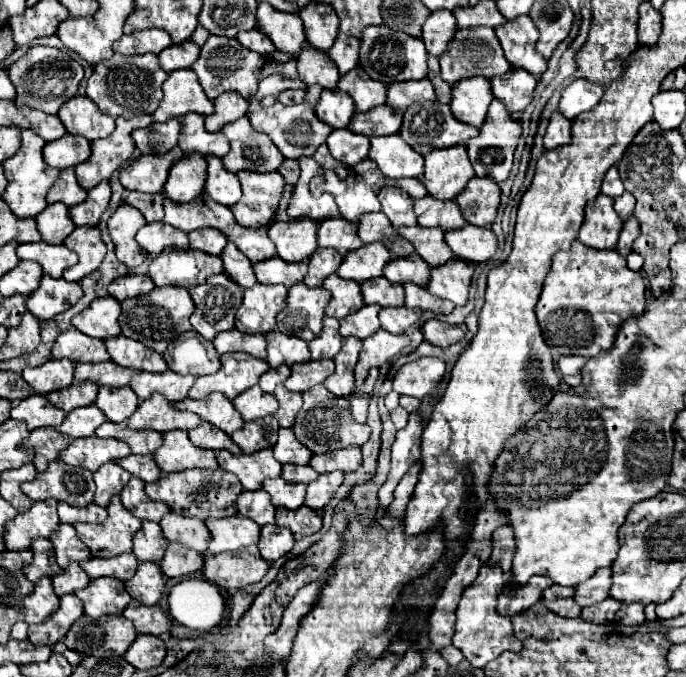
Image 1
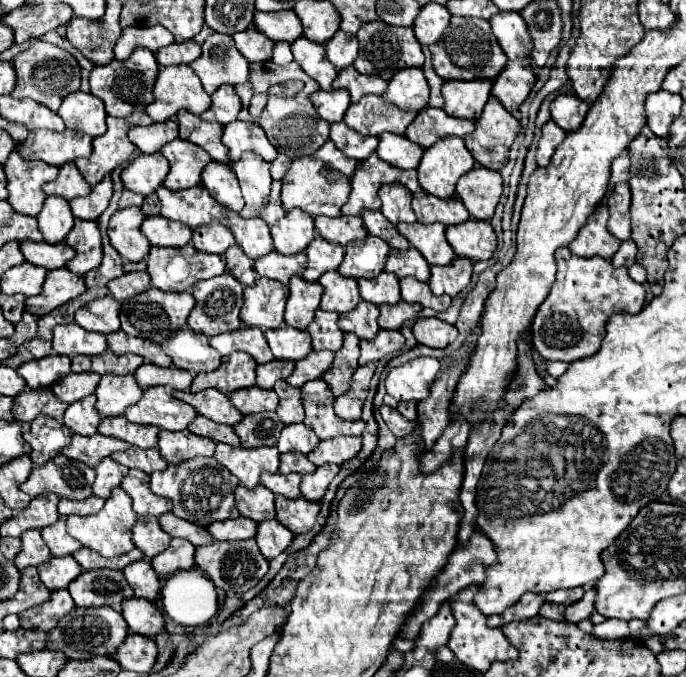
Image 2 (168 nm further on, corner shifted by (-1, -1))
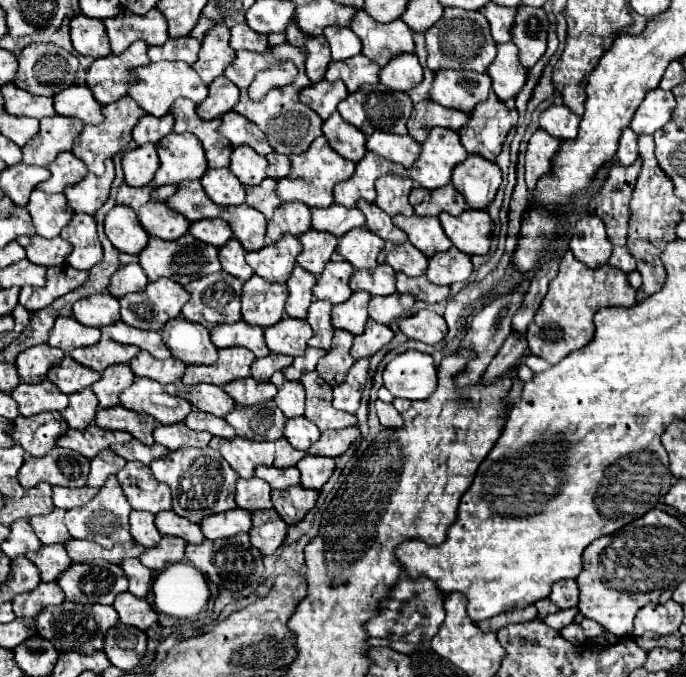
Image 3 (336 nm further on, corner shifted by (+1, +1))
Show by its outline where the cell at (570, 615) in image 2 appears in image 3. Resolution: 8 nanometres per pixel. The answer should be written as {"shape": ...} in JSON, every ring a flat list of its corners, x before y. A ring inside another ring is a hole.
{"shape":[[572,607,572,609,560,609,558,613,546,617,546,625,550,625,550,627,554,627,554,629,560,631,560,629,564,629,566,625,570,625,578,613,580,613,578,607]]}

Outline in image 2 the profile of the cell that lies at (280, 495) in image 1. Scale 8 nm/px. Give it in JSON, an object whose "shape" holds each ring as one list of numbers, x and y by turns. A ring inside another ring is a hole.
{"shape":[[262,473,262,477,260,477,260,483,264,487,268,487,272,493,284,495,288,499,300,497,300,481,302,481,302,475,298,475,298,473,288,473,288,475]]}

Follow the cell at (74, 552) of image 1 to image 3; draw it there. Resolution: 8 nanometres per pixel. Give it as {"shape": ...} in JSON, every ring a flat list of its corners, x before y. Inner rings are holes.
{"shape":[[54,509,48,515,30,519,30,525,34,527,38,539,44,545,54,545,54,543,66,543,70,539,70,533,66,531,66,525,62,521,64,521,64,511]]}

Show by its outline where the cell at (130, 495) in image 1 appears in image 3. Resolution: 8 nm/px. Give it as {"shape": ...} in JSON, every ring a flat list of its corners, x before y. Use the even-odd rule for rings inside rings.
{"shape":[[136,461,126,463,126,467,118,471,118,481,132,509,148,511,154,515,160,511,172,509,170,487,166,487,164,483,158,483,150,467]]}

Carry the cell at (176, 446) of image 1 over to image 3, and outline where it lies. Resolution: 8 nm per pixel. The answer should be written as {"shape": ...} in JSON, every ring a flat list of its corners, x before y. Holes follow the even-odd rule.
{"shape":[[182,423,176,425,158,425,154,429,154,441,168,447,168,451,176,451,180,447,206,447,212,435,206,431,192,431]]}

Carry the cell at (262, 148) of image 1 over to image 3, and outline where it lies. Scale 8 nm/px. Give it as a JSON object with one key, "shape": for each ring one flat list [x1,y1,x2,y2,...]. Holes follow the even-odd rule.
{"shape":[[228,111,222,117,218,131,230,141,232,147,248,145,254,151,258,151,258,155,268,155,270,151,274,151,270,147,270,143,266,141,266,135,262,135,262,131,254,123,250,123,246,117,242,117,234,111]]}

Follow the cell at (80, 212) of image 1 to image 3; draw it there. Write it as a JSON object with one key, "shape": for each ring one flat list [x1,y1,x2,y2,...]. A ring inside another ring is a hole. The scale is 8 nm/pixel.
{"shape":[[106,159,106,173,102,177,88,173,86,179,64,191,68,205,72,207,74,213,94,215,110,197,112,181,114,181,114,163,112,159]]}

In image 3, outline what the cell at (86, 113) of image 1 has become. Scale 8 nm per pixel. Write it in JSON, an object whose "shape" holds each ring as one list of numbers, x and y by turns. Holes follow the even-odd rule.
{"shape":[[72,85,58,95,54,95,54,109,62,117,76,117,86,125,102,123,102,105,94,99,88,87]]}

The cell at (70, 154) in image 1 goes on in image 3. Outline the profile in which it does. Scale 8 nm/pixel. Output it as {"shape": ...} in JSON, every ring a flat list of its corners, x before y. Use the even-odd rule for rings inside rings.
{"shape":[[46,117,40,121,40,131,22,147,24,163,48,167,58,153,72,151,84,123,70,117]]}

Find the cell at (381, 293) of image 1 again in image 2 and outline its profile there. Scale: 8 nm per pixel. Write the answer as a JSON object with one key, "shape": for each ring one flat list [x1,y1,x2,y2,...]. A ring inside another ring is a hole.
{"shape":[[382,271,374,279,360,279,358,287,360,287,360,297,374,305,382,305,382,303,392,305,402,299,398,277,392,277,392,273,386,271]]}

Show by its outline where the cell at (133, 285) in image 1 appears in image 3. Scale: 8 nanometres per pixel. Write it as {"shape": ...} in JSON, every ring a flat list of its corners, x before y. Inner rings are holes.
{"shape":[[138,263,120,267,112,279,110,279,110,293,114,297,124,297,126,293,136,293,136,291,144,291,148,285,148,277,144,275,142,267]]}

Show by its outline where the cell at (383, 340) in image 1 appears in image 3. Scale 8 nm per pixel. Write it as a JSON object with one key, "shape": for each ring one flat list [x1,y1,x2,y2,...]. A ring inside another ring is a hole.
{"shape":[[370,319,366,323,366,331,354,339,352,357,354,359,368,359,376,351,380,351,384,345,388,345,392,341,392,337,394,337,394,333,392,333,392,329,388,325,374,323]]}

